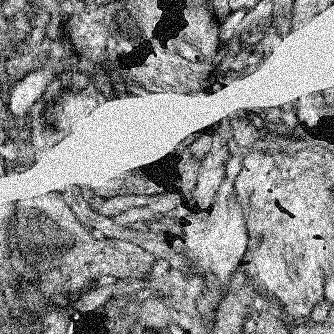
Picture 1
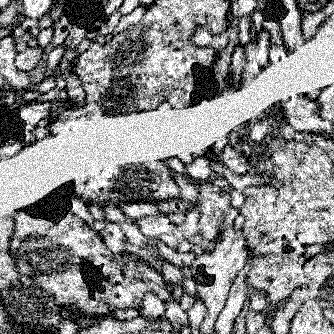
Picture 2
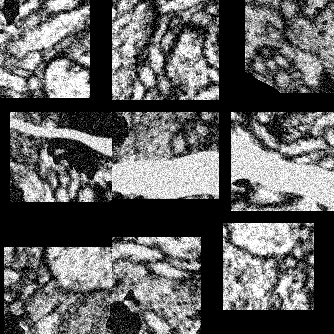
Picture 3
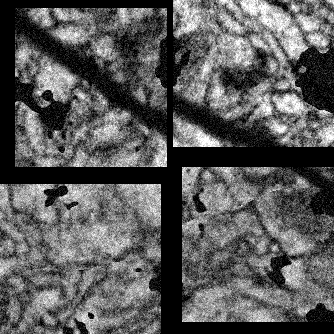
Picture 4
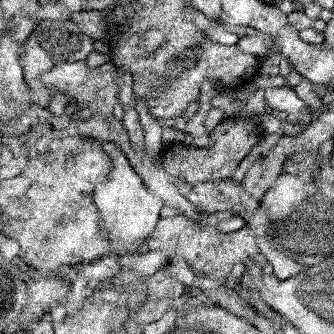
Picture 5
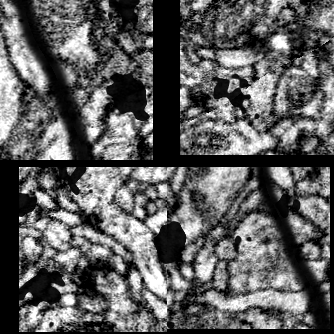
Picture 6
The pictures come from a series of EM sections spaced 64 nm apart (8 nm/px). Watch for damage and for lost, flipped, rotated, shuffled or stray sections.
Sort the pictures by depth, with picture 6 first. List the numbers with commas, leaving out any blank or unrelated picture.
6, 4, 5, 3, 1, 2

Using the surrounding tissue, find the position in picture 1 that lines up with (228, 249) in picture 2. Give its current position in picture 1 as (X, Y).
(224, 230)

